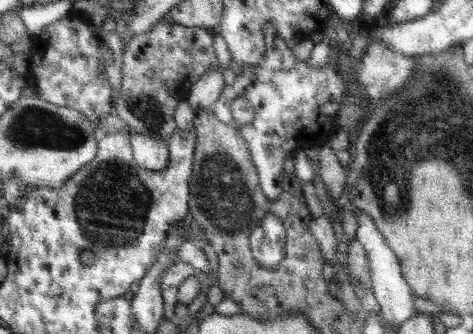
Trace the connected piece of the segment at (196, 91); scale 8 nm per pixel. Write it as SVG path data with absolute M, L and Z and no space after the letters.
M221 65L219 68L207 70L199 80L195 81L186 97L189 108L194 110L195 113L201 111L211 112L214 103L221 95L224 84Z

